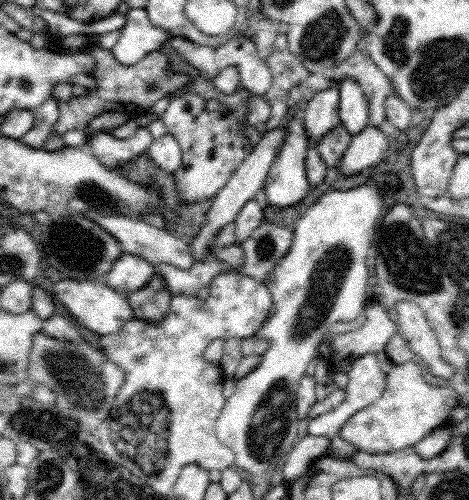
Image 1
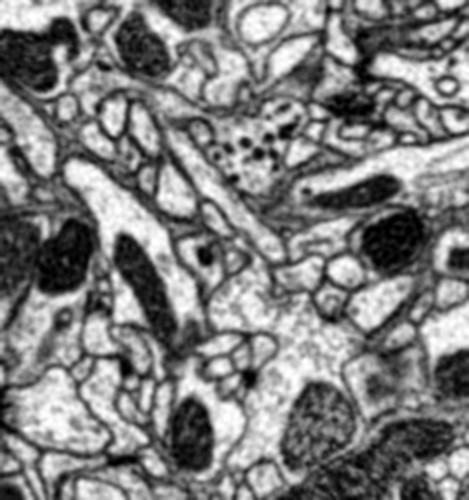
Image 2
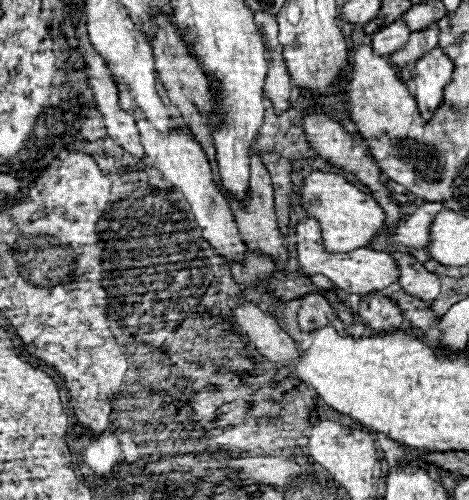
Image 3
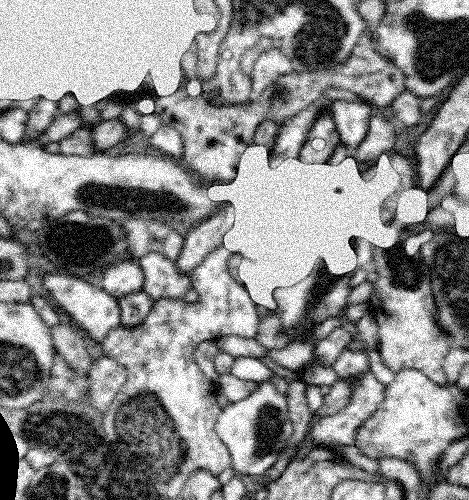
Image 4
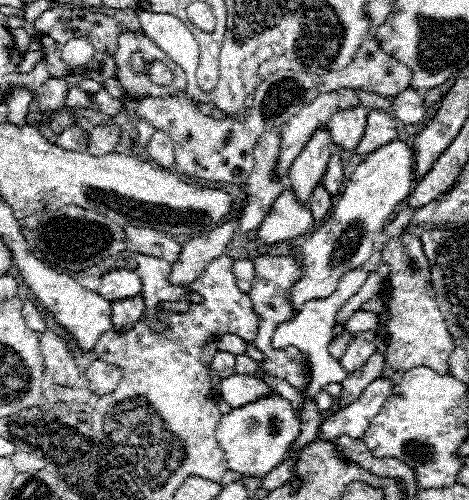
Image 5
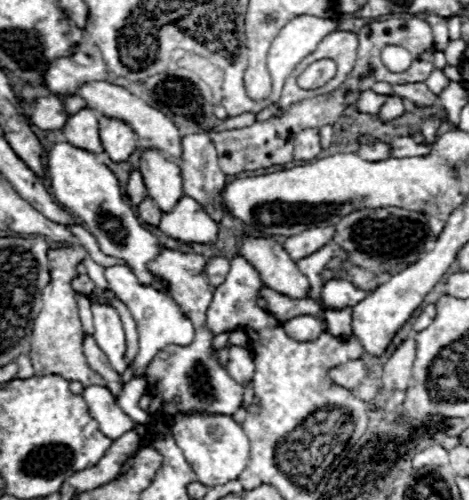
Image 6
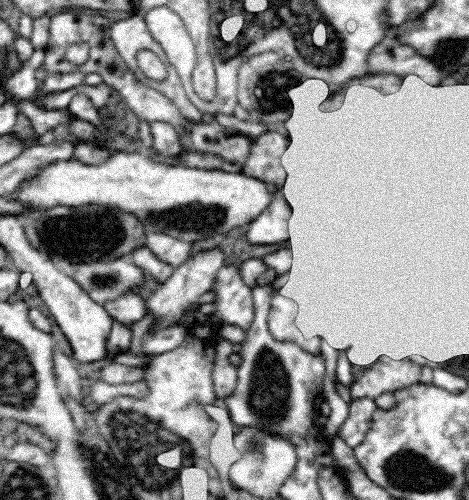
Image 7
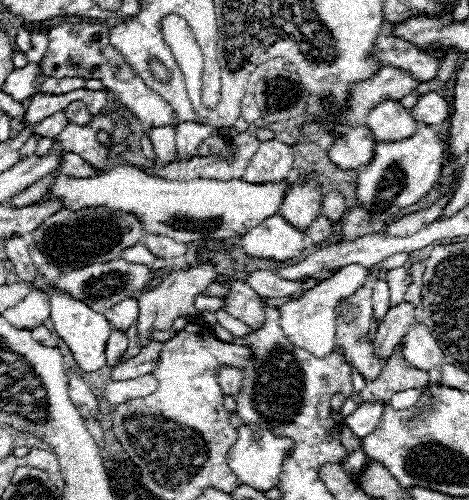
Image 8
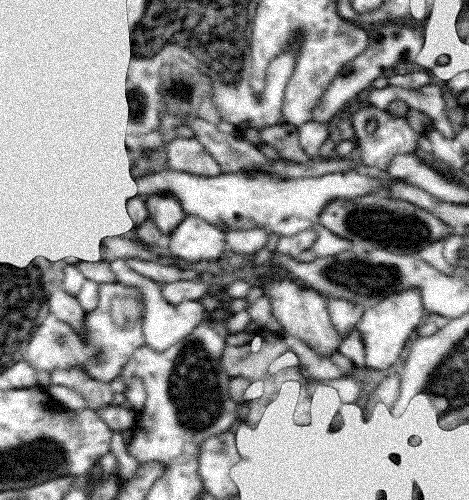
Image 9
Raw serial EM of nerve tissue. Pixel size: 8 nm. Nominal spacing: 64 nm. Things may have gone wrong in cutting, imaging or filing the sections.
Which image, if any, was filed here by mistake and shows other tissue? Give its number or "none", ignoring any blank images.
3

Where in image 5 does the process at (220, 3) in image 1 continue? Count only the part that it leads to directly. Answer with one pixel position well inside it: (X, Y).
(201, 14)

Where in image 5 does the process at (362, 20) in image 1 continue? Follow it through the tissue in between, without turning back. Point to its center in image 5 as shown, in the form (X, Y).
(378, 8)

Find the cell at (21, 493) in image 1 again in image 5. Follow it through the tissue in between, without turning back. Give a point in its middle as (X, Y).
(4, 471)

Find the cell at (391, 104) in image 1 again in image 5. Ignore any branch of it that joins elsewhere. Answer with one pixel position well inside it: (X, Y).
(408, 106)

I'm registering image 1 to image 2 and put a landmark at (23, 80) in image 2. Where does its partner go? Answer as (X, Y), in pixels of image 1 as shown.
(444, 84)

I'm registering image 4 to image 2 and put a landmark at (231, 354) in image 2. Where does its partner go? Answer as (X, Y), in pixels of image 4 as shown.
(232, 357)

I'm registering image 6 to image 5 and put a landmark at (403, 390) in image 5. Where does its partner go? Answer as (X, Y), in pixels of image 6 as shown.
(69, 393)

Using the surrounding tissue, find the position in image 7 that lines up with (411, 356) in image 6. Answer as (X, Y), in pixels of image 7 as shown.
(53, 355)

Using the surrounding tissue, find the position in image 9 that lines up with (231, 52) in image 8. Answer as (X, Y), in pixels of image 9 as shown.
(233, 57)

